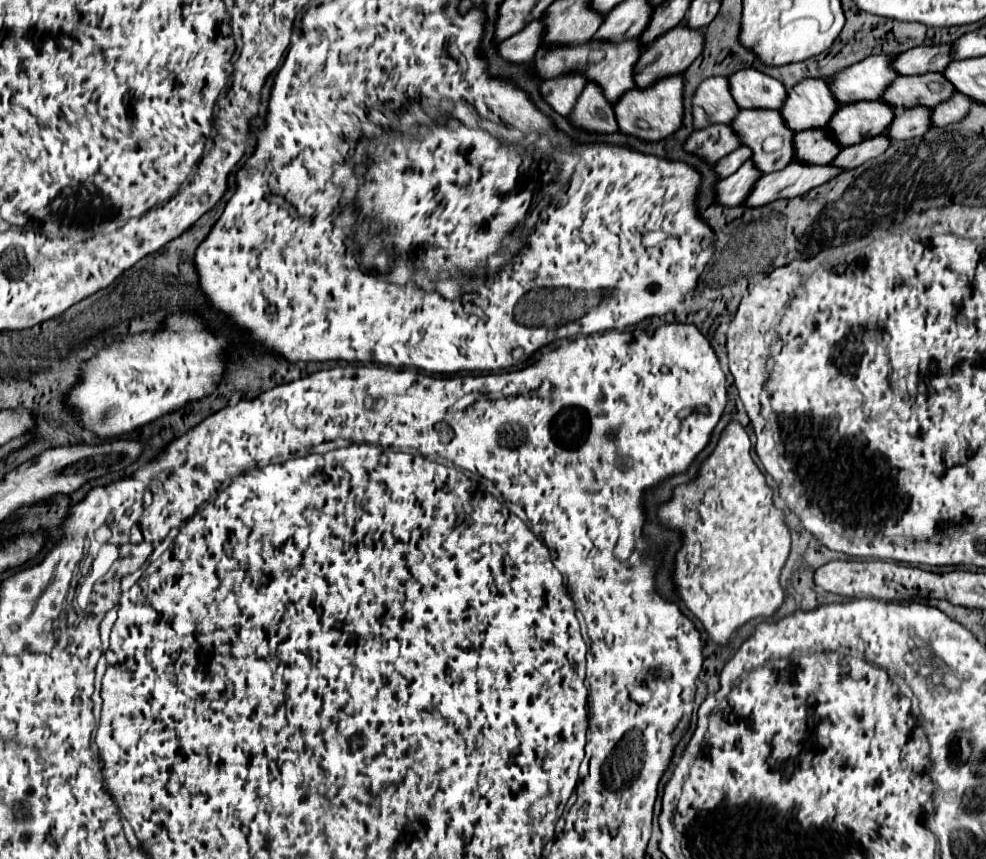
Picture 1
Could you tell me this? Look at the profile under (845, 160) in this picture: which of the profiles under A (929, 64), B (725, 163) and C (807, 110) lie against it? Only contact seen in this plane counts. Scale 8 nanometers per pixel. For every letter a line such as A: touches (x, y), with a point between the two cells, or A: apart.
A: apart
B: apart
C: apart

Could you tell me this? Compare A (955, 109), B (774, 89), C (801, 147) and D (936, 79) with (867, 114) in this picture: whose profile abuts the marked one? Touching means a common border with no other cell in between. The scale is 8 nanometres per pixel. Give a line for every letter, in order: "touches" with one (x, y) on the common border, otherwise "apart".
A: apart
B: apart
C: touches (832, 138)
D: touches (886, 104)

